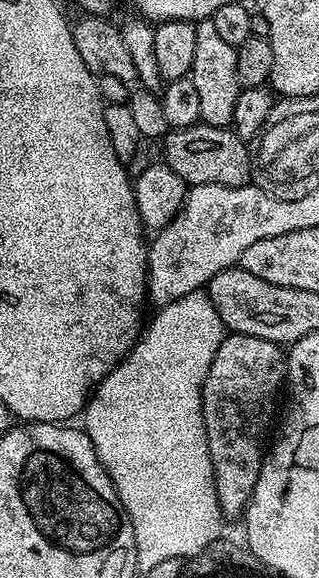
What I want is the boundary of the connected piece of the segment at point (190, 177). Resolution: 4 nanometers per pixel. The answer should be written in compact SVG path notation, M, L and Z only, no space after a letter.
M196 124L197 126L185 126L182 130L177 128L170 129L169 133L163 139L165 145L165 154L163 161L189 186L198 186L199 184L223 184L224 186L244 186L250 181L249 162L251 166L251 150L247 147L246 139L234 134L232 129L223 126L206 126Z

